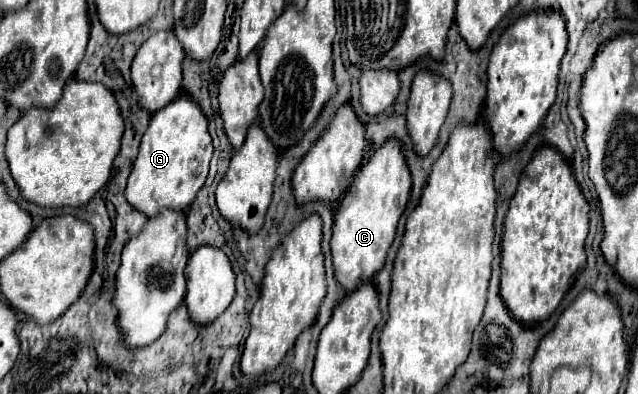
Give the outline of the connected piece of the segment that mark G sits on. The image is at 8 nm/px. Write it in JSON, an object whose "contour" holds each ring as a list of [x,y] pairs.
{"contour":[[[179,95],[173,99],[173,103],[153,113],[141,139],[139,155],[133,163],[125,191],[127,201],[135,209],[143,211],[147,217],[155,217],[165,207],[183,211],[189,207],[189,203],[193,203],[197,191],[205,183],[213,155],[213,143],[207,127],[207,117],[189,95]]]}

